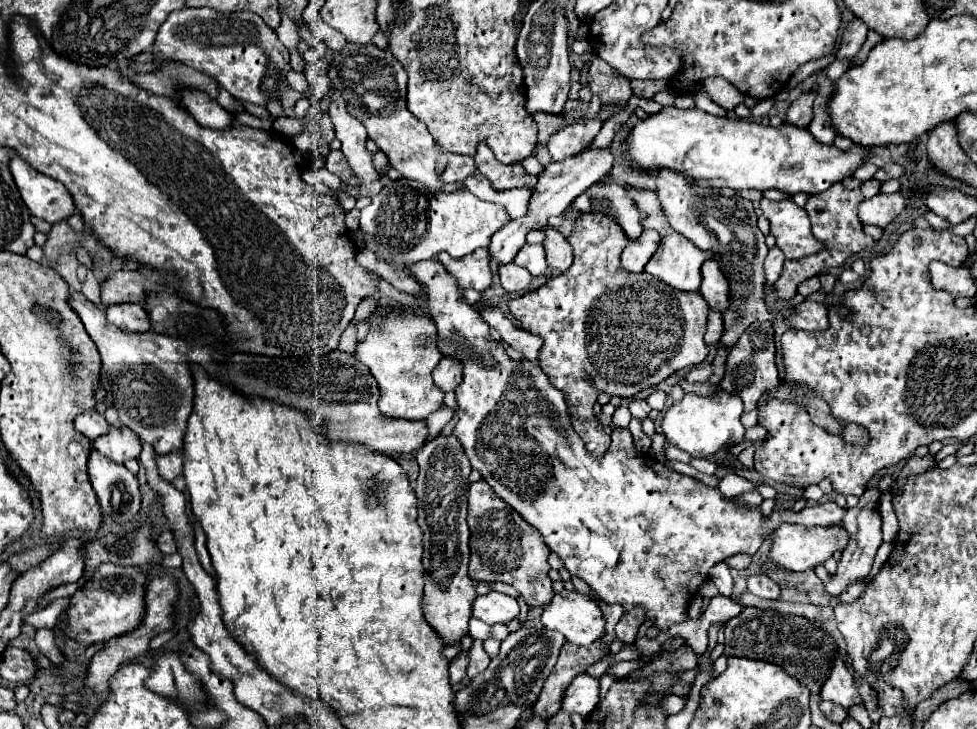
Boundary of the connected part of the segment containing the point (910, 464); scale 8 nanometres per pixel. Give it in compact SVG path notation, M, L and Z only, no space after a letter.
M911 455L911 459L906 461L905 465L903 465L903 468L901 469L901 475L903 475L903 477L919 475L919 473L927 471L927 469L929 469L929 465L931 465L931 467L935 467L937 463L935 463L935 461L931 461L931 463L929 463L929 459L933 459L933 457L931 457L931 455L927 455L927 457L923 457L923 459L921 459L921 457Z

